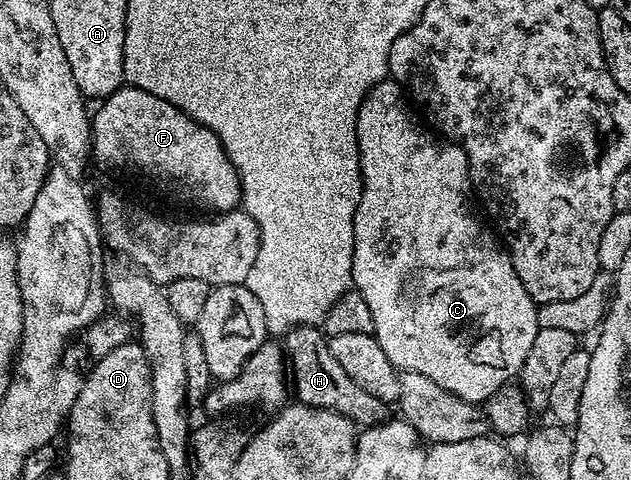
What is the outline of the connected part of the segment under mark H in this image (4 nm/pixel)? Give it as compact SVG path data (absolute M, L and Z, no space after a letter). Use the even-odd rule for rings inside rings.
M294 326L284 335L284 358L292 375L292 394L297 401L312 408L324 408L344 416L355 427L373 426L379 421L382 406L379 395L360 388L340 363L332 356L332 348L325 333L318 326Z

